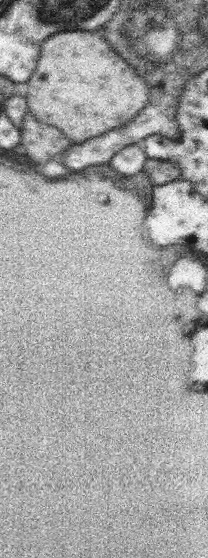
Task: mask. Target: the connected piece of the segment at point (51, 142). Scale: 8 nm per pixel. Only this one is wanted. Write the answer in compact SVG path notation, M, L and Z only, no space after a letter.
M28 111L24 117L22 140L26 154L32 163L44 164L50 159L58 158L61 151L73 145L73 141L64 136L56 127L51 125L35 125L35 117Z

